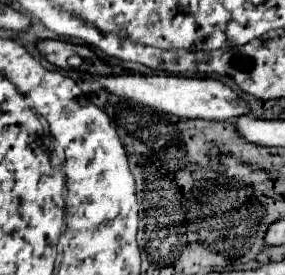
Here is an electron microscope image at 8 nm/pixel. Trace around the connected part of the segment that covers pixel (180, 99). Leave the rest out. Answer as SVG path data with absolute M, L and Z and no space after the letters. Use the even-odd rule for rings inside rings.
M99 74L91 76L93 82L101 84L109 94L127 98L141 106L163 110L181 118L207 118L207 120L229 120L247 114L251 108L225 84L215 78L183 78L183 76L145 76L145 74Z

